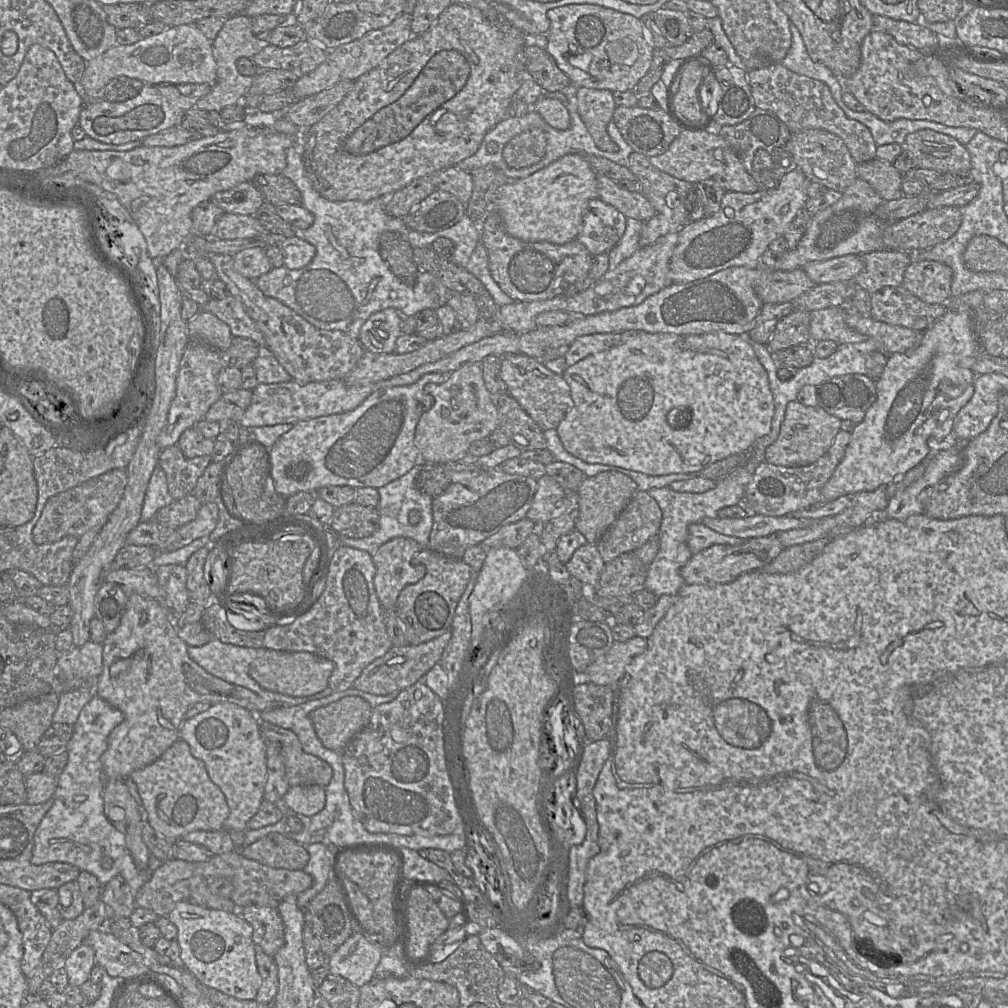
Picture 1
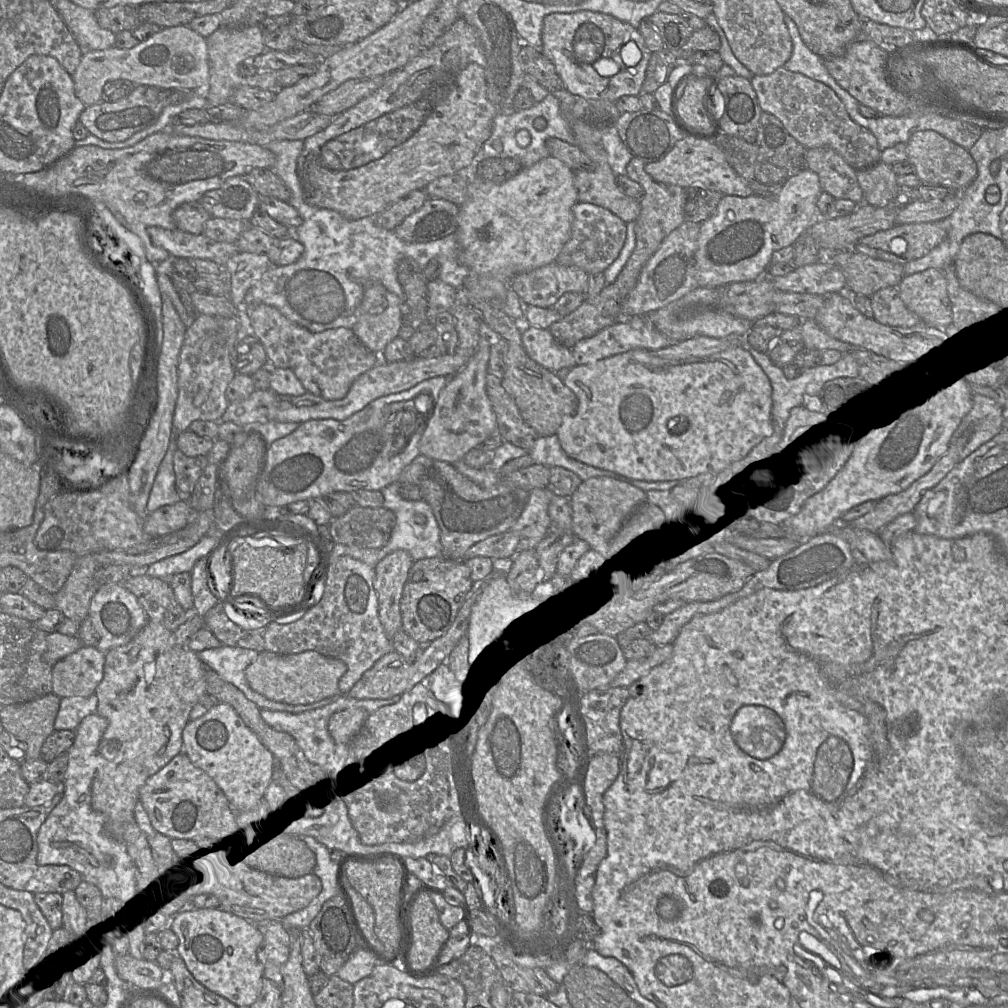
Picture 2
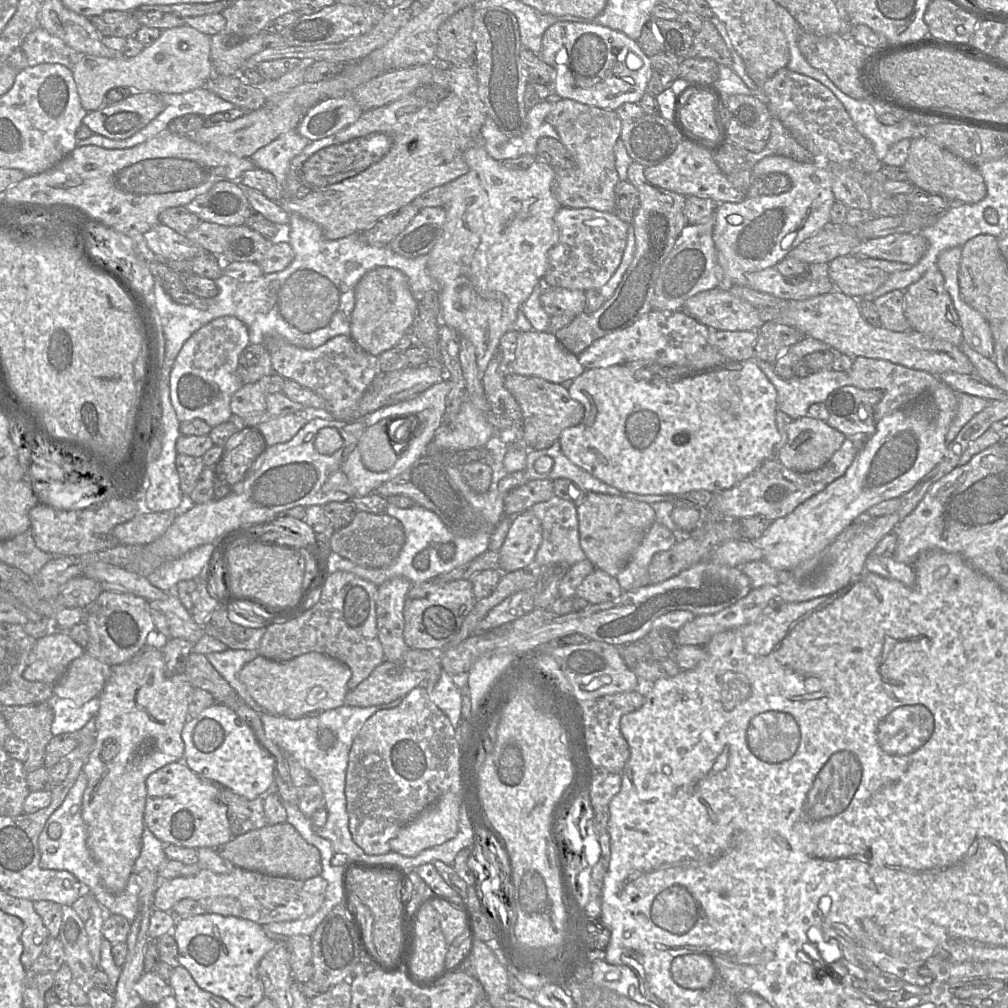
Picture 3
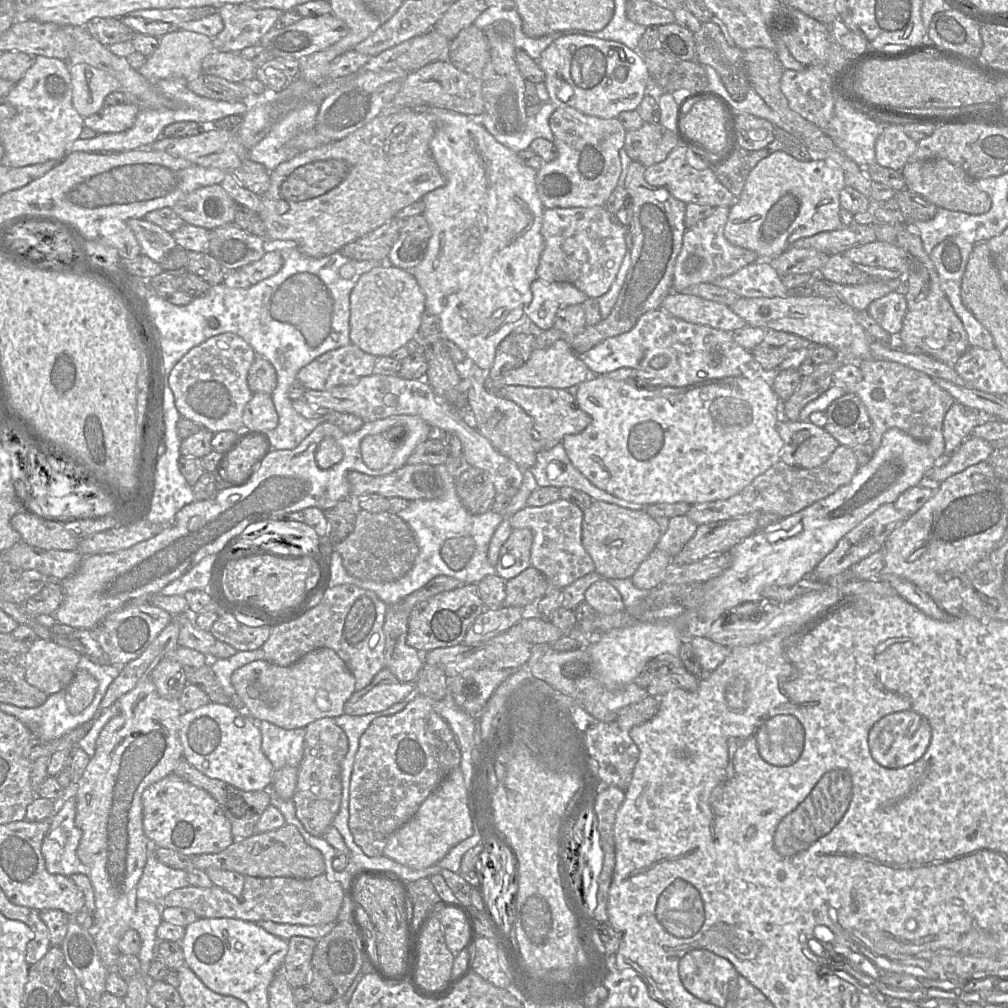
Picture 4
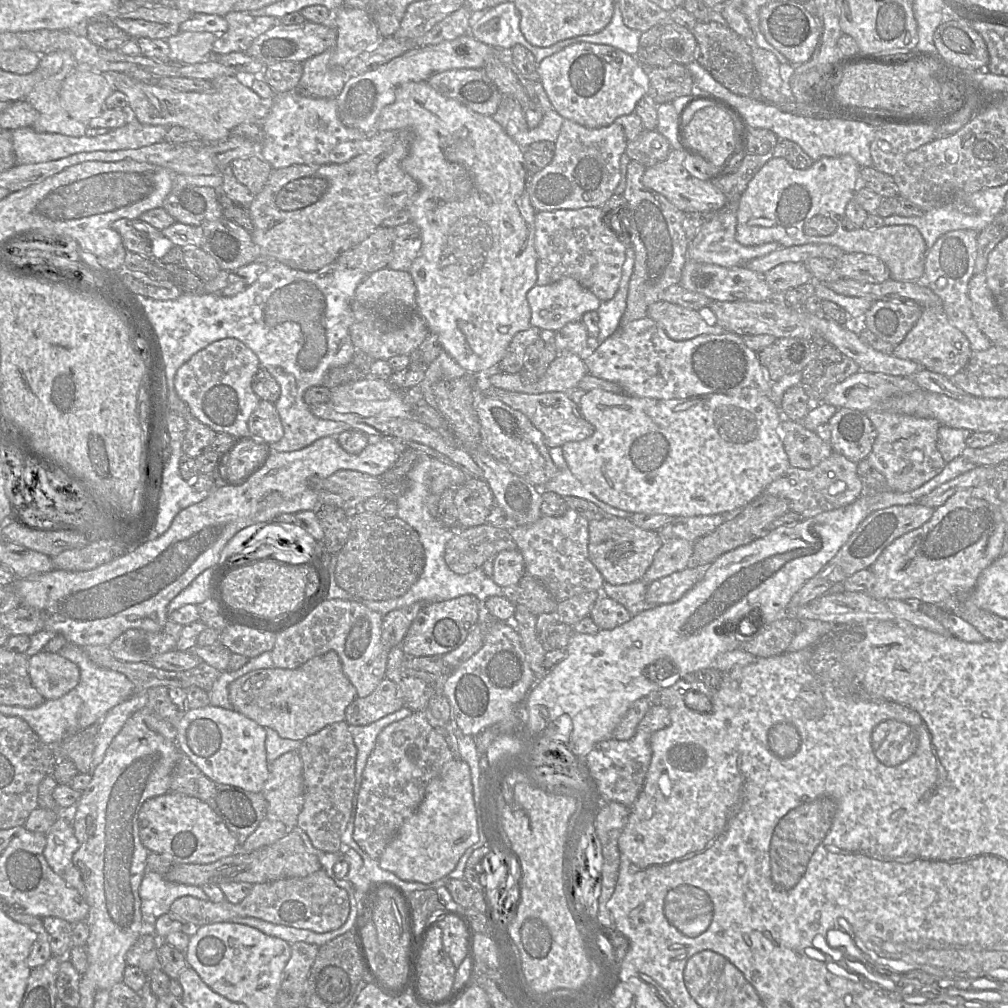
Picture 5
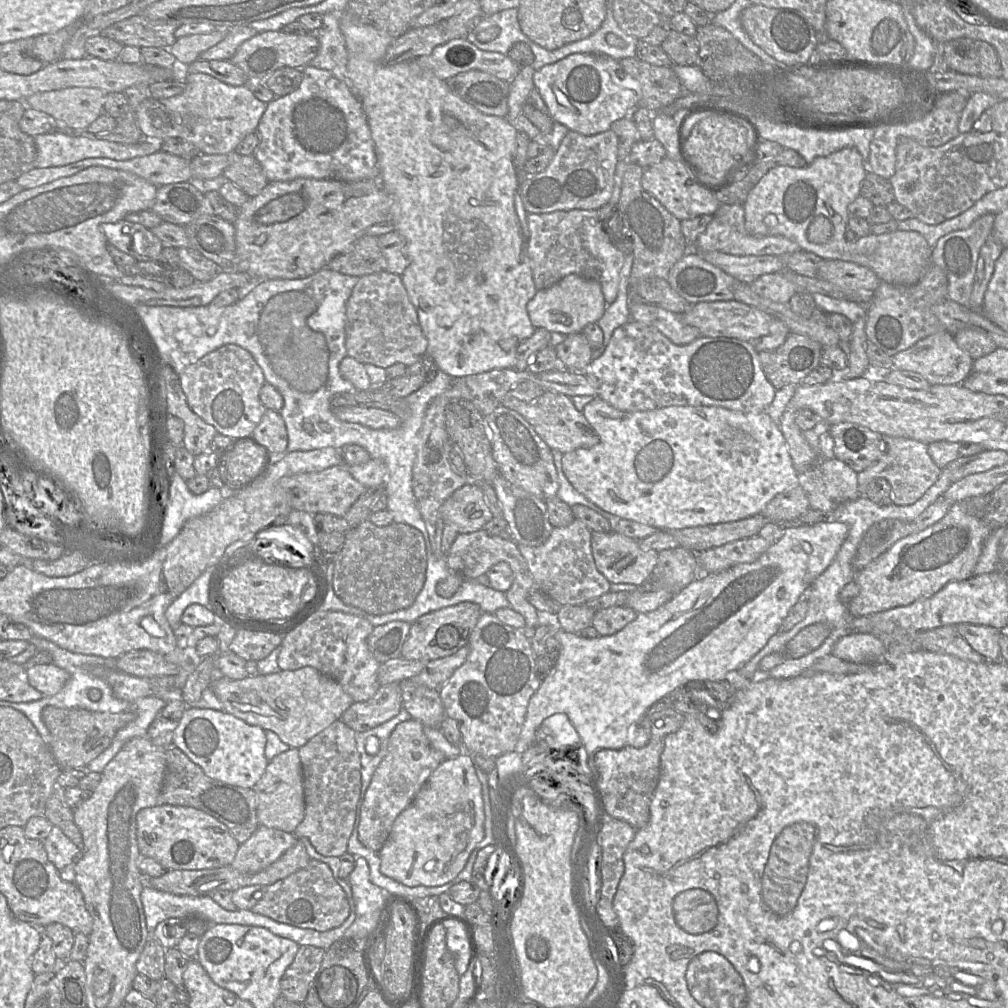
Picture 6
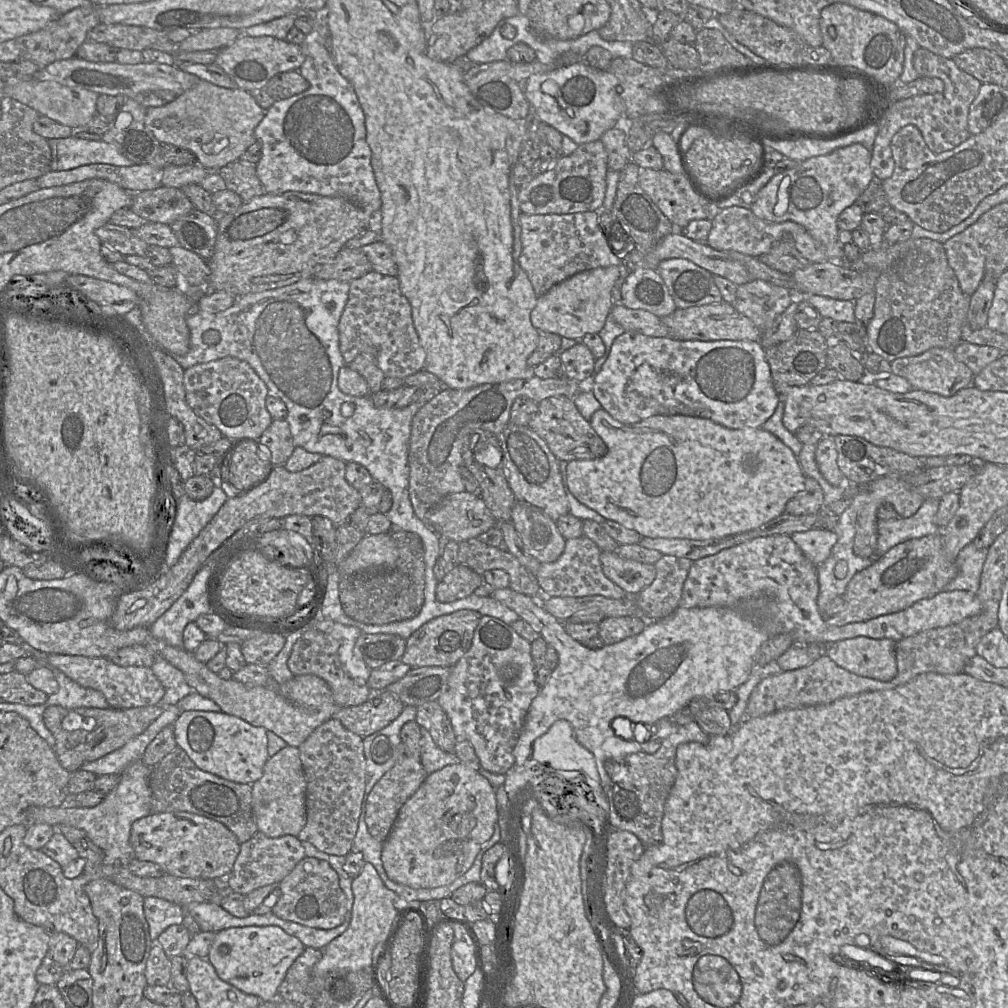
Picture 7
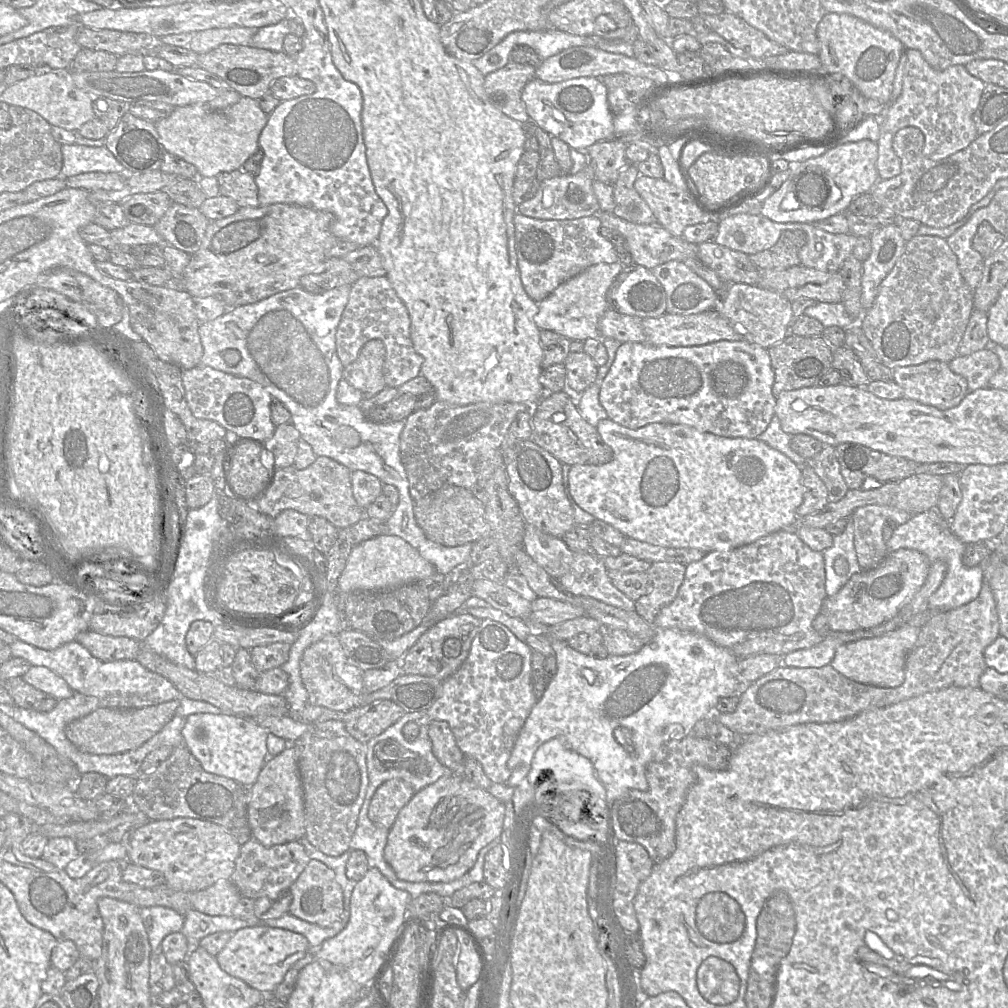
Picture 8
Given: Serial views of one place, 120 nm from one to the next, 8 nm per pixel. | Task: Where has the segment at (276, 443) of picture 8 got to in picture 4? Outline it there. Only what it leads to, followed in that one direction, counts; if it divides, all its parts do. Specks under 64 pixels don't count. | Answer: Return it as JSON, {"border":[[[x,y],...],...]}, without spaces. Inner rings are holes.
{"border":[[[254,393],[244,407],[242,420],[245,428],[267,436],[266,432],[275,429],[279,422],[272,395]]]}

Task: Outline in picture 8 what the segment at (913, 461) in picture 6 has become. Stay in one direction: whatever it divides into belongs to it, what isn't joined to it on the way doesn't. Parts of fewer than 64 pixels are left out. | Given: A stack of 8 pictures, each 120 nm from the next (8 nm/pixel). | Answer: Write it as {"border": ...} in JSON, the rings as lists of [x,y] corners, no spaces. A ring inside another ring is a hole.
{"border":[[[867,505],[852,514],[854,523],[854,547],[862,571],[878,567],[888,556],[884,542],[883,527],[886,523],[895,526],[906,523],[912,516],[890,506]]]}

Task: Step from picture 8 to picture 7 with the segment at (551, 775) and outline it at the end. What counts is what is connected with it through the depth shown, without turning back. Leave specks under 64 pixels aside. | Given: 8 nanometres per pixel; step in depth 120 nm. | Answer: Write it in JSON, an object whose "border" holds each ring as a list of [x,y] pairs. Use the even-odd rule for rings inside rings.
{"border":[[[557,720],[545,734],[534,741],[531,758],[557,771],[580,772],[579,776],[572,777],[571,783],[576,783],[575,779],[580,777],[591,779],[599,785],[601,783],[594,755],[576,740],[573,728],[567,720]]]}

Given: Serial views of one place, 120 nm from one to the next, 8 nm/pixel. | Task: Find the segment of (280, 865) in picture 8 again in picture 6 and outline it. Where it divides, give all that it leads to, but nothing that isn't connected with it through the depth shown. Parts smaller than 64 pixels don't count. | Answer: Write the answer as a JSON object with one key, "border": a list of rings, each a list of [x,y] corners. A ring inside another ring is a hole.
{"border":[[[259,825],[251,837],[240,844],[231,866],[242,873],[258,873],[278,860],[297,840],[293,833]]]}

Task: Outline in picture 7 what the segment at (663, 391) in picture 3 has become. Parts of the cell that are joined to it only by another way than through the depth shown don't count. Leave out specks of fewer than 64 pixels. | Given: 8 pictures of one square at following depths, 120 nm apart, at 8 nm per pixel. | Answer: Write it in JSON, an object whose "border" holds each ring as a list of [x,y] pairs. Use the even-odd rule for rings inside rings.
{"border":[[[603,408],[595,411],[589,422],[606,444],[608,451],[599,458],[568,461],[566,467],[568,488],[580,503],[605,519],[615,521],[638,532],[642,537],[706,540],[750,531],[783,514],[787,502],[804,489],[806,475],[797,456],[779,438],[763,428],[731,429],[707,418],[686,415],[654,415],[634,424],[623,424]]]}

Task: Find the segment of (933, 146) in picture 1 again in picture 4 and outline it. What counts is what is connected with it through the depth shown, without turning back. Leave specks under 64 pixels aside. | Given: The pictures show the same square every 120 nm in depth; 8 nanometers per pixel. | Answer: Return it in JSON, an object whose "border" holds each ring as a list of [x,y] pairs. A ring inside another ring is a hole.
{"border":[[[945,159],[908,162],[902,169],[905,188],[915,192],[939,209],[961,211],[971,215],[980,215],[991,208],[991,200],[987,193],[980,190],[976,181],[964,170]]]}

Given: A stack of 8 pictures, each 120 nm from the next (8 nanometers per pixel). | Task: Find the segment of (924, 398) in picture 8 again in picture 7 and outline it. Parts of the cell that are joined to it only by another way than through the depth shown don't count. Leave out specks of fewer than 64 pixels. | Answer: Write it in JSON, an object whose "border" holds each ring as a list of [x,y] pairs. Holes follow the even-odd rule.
{"border":[[[931,348],[917,356],[898,358],[891,362],[891,367],[892,373],[905,378],[912,390],[922,390],[944,397],[950,397],[971,386],[974,378],[972,371],[956,359],[954,349],[947,348]]]}

